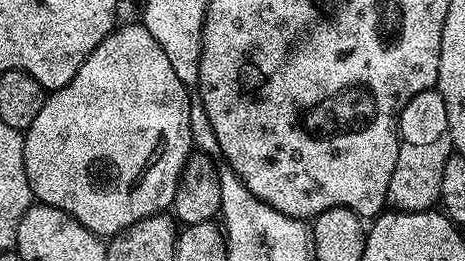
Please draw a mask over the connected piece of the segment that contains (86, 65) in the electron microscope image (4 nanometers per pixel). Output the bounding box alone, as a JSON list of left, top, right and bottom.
[23,22,195,238]

